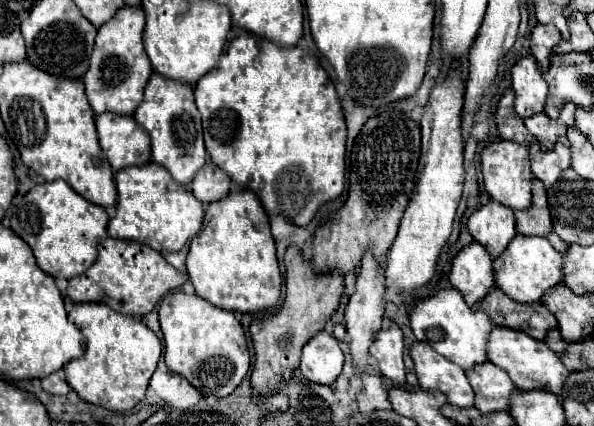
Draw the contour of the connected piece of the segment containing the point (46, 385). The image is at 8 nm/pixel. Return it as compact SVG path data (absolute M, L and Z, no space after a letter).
M58 370L58 372L54 372L54 374L46 376L46 378L42 378L42 388L44 388L46 392L58 394L58 396L64 396L64 394L70 392L70 386L68 386L62 370Z

